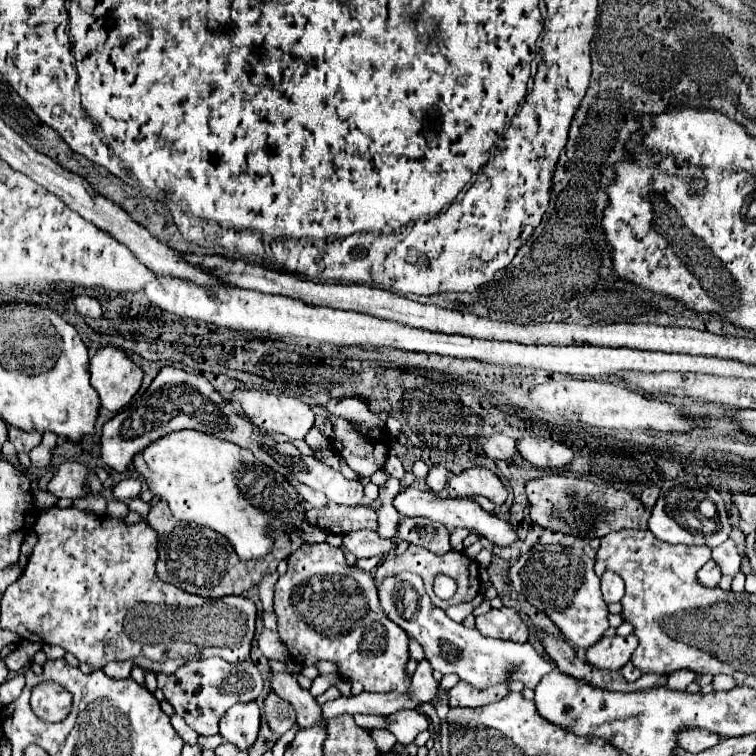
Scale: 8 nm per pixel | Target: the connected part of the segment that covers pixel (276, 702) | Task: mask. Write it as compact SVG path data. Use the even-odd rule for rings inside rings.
M270 693L264 699L264 715L268 719L270 729L278 737L284 735L286 731L290 731L296 725L296 711L294 711L294 707L288 701L284 701L280 695L276 695L276 693Z

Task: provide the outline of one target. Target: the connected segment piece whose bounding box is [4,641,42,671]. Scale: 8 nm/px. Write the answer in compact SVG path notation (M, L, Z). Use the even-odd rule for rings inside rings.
M22 641L16 651L12 651L4 661L10 671L22 671L32 663L32 657L42 649L42 645L36 645L32 641Z

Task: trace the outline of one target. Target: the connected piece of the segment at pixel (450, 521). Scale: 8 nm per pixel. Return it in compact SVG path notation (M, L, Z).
M406 487L404 491L400 491L392 505L396 507L396 511L400 515L408 515L408 517L428 517L432 521L438 521L442 523L444 527L448 529L454 529L454 527L464 527L464 529L470 529L482 537L486 537L490 543L494 545L500 545L500 547L508 547L516 541L518 537L518 531L516 527L510 523L510 521L504 521L492 513L486 513L474 499L452 499L452 497L438 497L430 491L420 491L420 489L414 489L414 487Z

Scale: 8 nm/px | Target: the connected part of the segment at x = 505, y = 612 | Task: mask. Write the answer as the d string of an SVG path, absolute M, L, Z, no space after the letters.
M490 609L486 615L476 617L476 629L484 637L498 637L498 639L512 639L516 643L524 643L528 639L528 629L522 619L516 615L514 609Z

